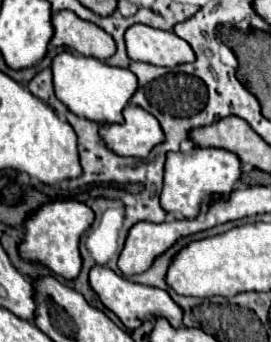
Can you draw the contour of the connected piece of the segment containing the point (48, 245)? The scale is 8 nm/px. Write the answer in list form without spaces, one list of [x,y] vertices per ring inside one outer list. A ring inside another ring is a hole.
[[[56,200],[56,202],[44,204],[26,222],[26,236],[24,236],[24,242],[18,246],[20,256],[34,260],[34,262],[42,262],[54,274],[58,274],[66,280],[74,280],[82,270],[80,238],[92,226],[92,222],[94,222],[94,212],[82,202],[74,202],[74,200],[60,202],[60,200]]]

